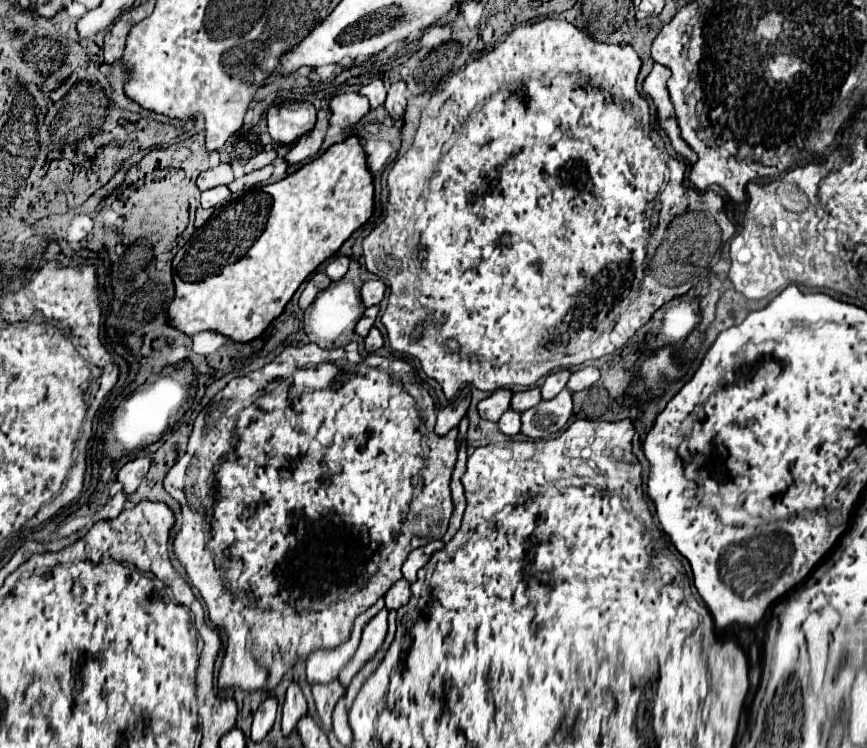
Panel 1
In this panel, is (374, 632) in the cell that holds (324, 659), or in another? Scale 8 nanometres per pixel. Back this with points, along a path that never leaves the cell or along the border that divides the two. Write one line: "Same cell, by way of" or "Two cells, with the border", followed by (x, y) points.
Two cells, with the border (338, 679), (341, 671), (349, 665), (349, 661), (357, 653), (366, 624), (385, 607)

